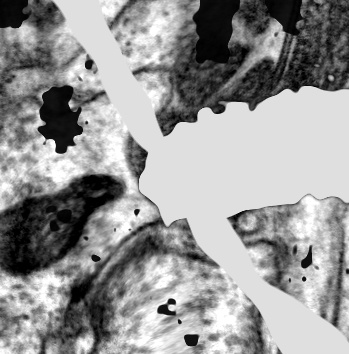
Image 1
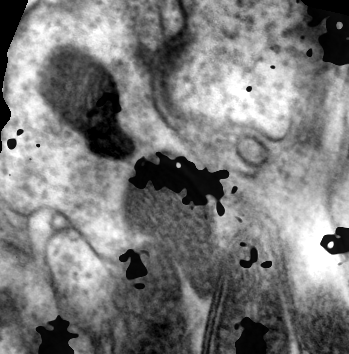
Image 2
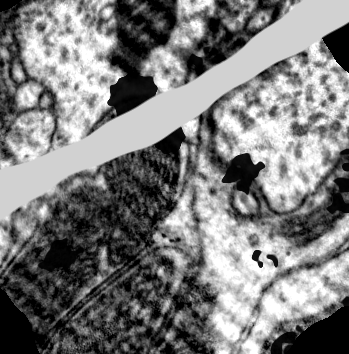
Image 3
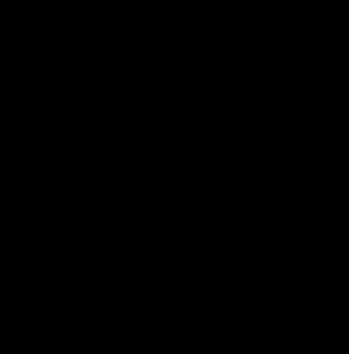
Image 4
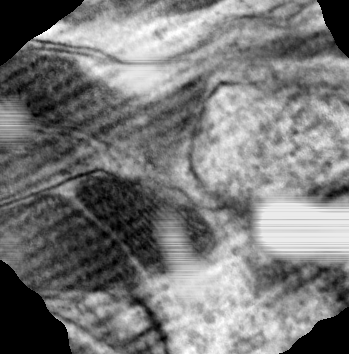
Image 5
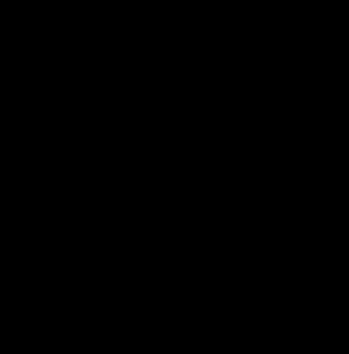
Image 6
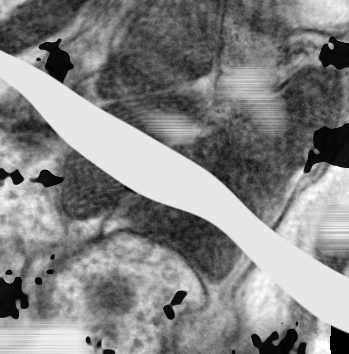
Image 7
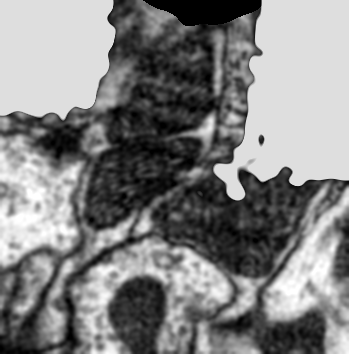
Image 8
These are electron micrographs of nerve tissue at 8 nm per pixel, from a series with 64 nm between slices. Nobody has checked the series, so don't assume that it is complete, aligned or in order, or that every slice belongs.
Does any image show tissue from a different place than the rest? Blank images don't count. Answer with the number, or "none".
none

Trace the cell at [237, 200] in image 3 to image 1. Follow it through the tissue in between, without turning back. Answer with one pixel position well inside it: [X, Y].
[246, 223]

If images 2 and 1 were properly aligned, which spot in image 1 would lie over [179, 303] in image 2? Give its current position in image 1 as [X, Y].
[250, 46]

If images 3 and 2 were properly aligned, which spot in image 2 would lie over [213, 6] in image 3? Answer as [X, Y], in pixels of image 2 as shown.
[125, 42]

